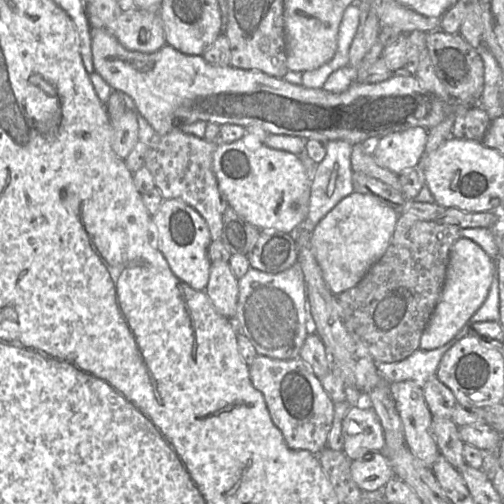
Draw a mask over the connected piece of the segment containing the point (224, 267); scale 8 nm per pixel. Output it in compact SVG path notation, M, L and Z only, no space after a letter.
M228 262L211 263L205 293L220 315L234 321L238 298L238 279L234 276Z

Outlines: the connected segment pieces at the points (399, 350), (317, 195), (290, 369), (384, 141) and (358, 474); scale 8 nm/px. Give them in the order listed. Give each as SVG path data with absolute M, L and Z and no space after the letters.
M399 215L393 236L383 256L368 270L360 282L353 288L334 295L335 301L340 309L340 317L347 330L355 336L367 349L370 356L376 362L393 363L404 360L413 352L419 349L420 338L431 318L431 315L436 307L441 291L446 279L446 272L450 258L450 248L455 241L461 237L460 228L457 225L443 224L436 221L423 221L412 215Z
M331 140L327 154L317 166L314 176L309 213L301 225L305 231L315 226L345 197L354 193L351 167L352 144L343 140Z
M256 355L249 366L249 375L254 388L263 395L272 423L281 433L285 444L292 450L319 454L328 442L334 415L334 404L325 393L321 381L313 374L309 366L300 357L279 360Z
M413 127L380 138L374 153L377 164L397 175L415 169L425 151L428 130Z
M376 454L370 460L351 461L351 475L361 492L381 492L394 472L387 457Z

